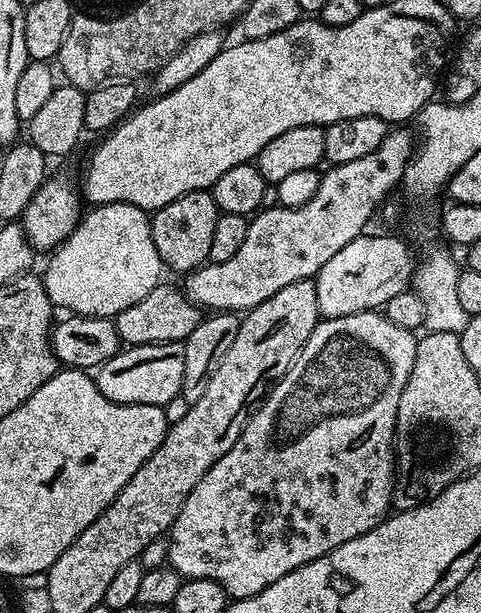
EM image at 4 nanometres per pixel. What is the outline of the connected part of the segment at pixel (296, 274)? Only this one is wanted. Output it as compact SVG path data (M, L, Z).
M405 128L390 129L388 136L375 148L375 152L370 152L368 156L363 156L360 160L351 160L348 164L329 166L321 174L319 188L315 188L315 196L307 200L307 204L299 204L299 208L287 208L280 204L273 204L273 207L262 208L252 215L247 237L243 239L243 245L239 247L239 252L231 256L231 260L222 262L209 262L204 266L197 267L188 275L189 278L183 283L185 297L198 308L204 308L209 312L248 312L254 310L263 300L275 296L279 288L287 288L287 284L295 284L304 278L316 279L323 264L335 256L335 252L340 252L351 244L351 240L360 238L366 233L369 221L373 218L373 213L380 211L386 205L389 193L393 189L402 185L405 177L405 169L409 159L413 157L415 149L415 138L405 131Z

